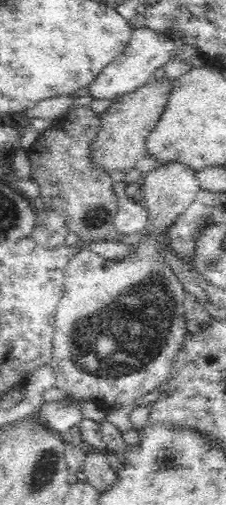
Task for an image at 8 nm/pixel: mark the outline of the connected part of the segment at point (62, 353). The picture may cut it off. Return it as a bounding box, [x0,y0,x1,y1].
[48,163,200,431]

